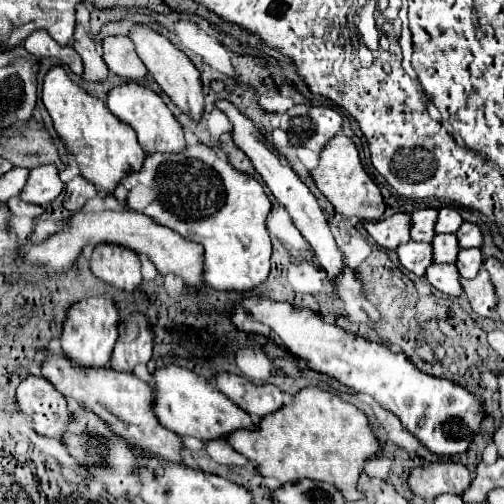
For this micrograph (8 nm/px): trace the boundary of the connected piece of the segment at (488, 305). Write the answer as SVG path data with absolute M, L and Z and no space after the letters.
M481 268L475 278L461 280L461 286L465 298L471 304L471 310L479 318L487 318L497 304L497 296L493 296L493 286L489 284L489 274L485 272L485 268Z

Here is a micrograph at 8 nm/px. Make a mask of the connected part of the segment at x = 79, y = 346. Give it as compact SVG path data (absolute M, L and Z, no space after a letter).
M97 296L73 304L63 324L61 336L61 348L71 364L77 368L107 368L117 340L117 320L117 308L109 296Z

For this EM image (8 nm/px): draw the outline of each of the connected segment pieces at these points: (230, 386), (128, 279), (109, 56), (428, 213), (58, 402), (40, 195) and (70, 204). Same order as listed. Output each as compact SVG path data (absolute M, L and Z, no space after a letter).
M217 374L217 388L233 400L241 410L247 414L255 414L257 418L263 418L279 408L283 408L283 392L277 386L271 384L251 384L245 376L237 374Z
M113 244L97 246L93 250L89 268L95 278L121 292L133 292L141 284L139 256L125 252L125 248L113 248Z
M109 36L103 40L103 60L113 74L129 82L139 82L147 76L147 68L139 60L133 42L125 36Z
M423 208L423 210L413 210L407 212L411 218L411 238L415 242L429 242L433 240L433 220L437 220L437 210L435 208Z
M37 376L25 378L17 388L17 402L21 412L31 416L33 430L39 436L63 442L73 412L69 410L65 396L61 396L49 380Z
M53 164L37 166L29 170L29 178L25 188L21 190L19 198L31 204L49 206L63 190L63 182L59 180L57 168Z
M81 176L73 178L71 182L65 184L65 196L63 196L63 206L69 212L77 212L85 206L87 200L95 198L97 190L93 188L93 184L85 184L85 180L81 180Z

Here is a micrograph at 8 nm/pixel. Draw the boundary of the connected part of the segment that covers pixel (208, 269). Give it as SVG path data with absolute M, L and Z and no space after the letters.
M197 144L177 156L161 156L161 154L147 156L141 174L129 176L127 180L121 182L121 186L129 192L139 186L147 188L151 192L151 198L153 200L157 198L157 200L155 202L151 200L149 206L145 206L139 212L155 218L157 214L153 210L161 206L167 212L167 216L165 216L167 228L173 228L185 240L203 244L203 248L205 248L205 282L211 288L223 290L223 292L253 292L267 280L269 258L271 258L271 240L265 230L265 218L271 210L271 202L269 202L263 186L255 178L235 170L227 160L221 160L211 148Z

